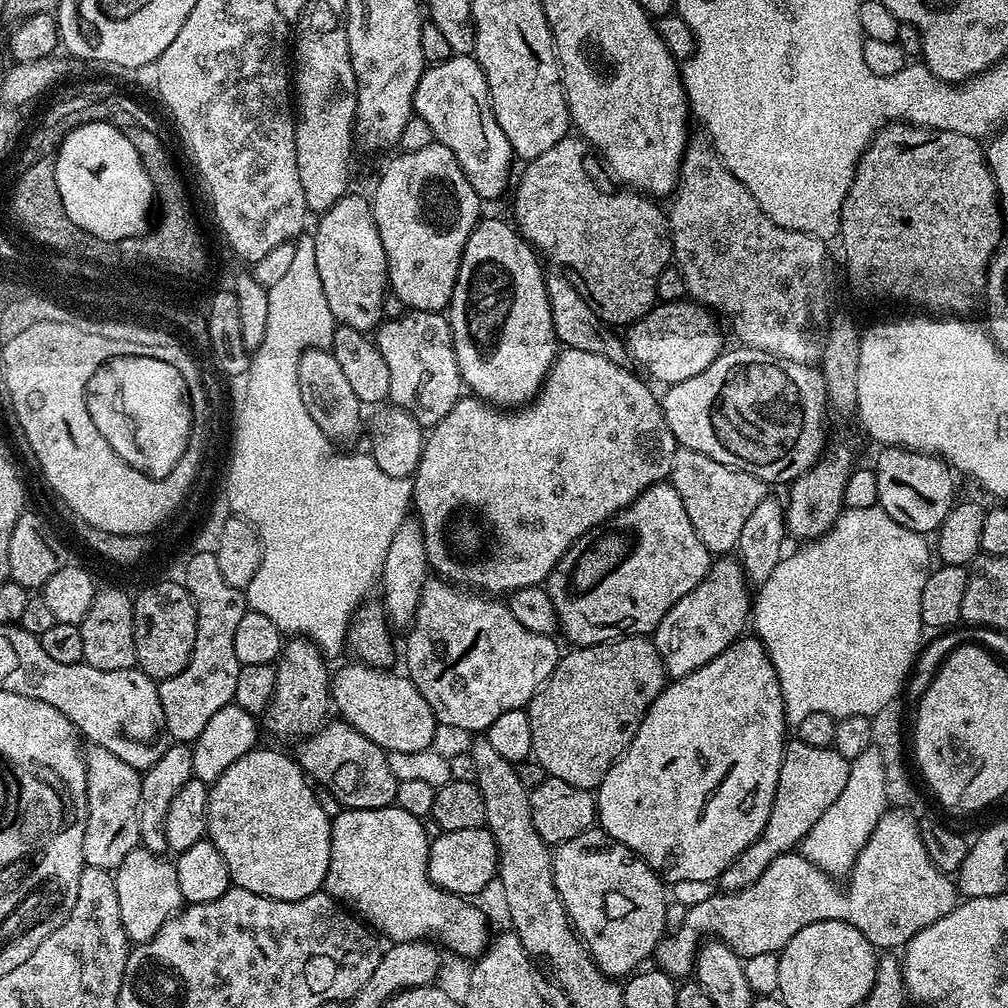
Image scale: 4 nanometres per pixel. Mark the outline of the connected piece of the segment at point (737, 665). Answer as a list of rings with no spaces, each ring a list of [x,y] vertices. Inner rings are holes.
[[[737,638],[729,648],[722,650],[718,658],[706,662],[706,666],[698,666],[690,674],[673,679],[658,694],[658,698],[648,707],[644,717],[636,725],[636,733],[630,746],[610,766],[606,778],[602,778],[599,788],[595,789],[596,819],[602,831],[619,844],[625,844],[636,855],[641,856],[655,870],[661,880],[672,884],[700,884],[703,880],[719,881],[726,866],[734,863],[762,834],[766,822],[770,818],[770,810],[774,806],[774,794],[778,790],[778,774],[782,770],[786,721],[784,718],[784,699],[778,682],[778,674],[764,649],[764,643],[755,638]]]

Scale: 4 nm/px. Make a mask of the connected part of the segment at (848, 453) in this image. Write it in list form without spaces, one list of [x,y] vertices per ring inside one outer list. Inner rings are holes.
[[[829,443],[819,462],[803,472],[798,479],[791,481],[787,489],[788,496],[786,495],[786,528],[791,535],[793,532],[800,542],[811,542],[832,529],[834,522],[845,509],[846,480],[850,478],[853,467],[851,446]]]

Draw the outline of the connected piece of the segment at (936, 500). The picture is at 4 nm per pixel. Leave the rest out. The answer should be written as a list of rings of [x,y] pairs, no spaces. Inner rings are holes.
[[[885,447],[880,456],[880,461],[874,464],[876,477],[878,478],[878,504],[879,507],[894,518],[902,526],[921,534],[932,534],[939,529],[941,522],[946,518],[946,514],[951,510],[956,488],[952,485],[954,472],[951,467],[941,457],[933,456],[927,452],[912,452],[909,448]]]

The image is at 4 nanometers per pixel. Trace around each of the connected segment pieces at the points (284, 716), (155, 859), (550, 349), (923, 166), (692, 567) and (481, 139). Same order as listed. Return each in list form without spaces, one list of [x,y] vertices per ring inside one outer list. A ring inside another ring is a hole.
[[[292,636],[289,641],[275,661],[274,694],[262,713],[263,731],[265,728],[276,740],[292,740],[311,733],[329,719],[328,708],[330,712],[330,668],[324,665],[324,653],[306,636]]]
[[[137,846],[130,850],[130,854],[126,854],[126,858],[122,858],[122,862],[114,870],[122,926],[133,945],[144,944],[154,938],[154,934],[158,934],[164,923],[181,911],[185,903],[182,890],[178,890],[175,863],[171,859],[167,860],[168,858],[167,855]]]
[[[481,219],[470,234],[446,315],[460,379],[467,391],[493,406],[523,406],[535,401],[537,392],[544,385],[552,361],[556,359],[558,341],[554,318],[550,316],[550,298],[546,294],[546,272],[540,269],[541,261],[532,245],[505,220]]]
[[[907,122],[889,123],[877,132],[872,143],[860,156],[856,164],[856,173],[848,185],[848,193],[842,202],[838,240],[844,243],[844,268],[848,271],[848,280],[864,296],[881,296],[884,300],[909,300],[912,304],[921,304],[924,307],[921,309],[932,314],[971,313],[968,311],[972,308],[972,280],[985,279],[992,253],[1000,247],[1002,239],[1000,231],[1004,228],[1000,219],[1002,219],[1002,213],[1000,201],[996,195],[996,183],[988,168],[985,149],[977,137],[958,134],[950,130],[938,132]]]
[[[661,482],[652,484],[637,500],[627,504],[622,511],[614,513],[599,528],[592,529],[585,536],[579,536],[562,554],[560,561],[552,567],[552,573],[549,574],[546,581],[546,591],[550,602],[554,604],[559,631],[561,633],[564,631],[565,638],[570,642],[569,645],[601,644],[607,640],[615,640],[617,636],[625,634],[648,636],[655,633],[657,626],[662,622],[662,618],[666,618],[670,606],[674,606],[683,596],[694,591],[698,586],[698,582],[702,582],[702,578],[706,578],[708,569],[712,567],[713,559],[713,553],[708,551],[708,547],[702,542],[702,538],[698,538],[694,526],[690,526],[690,518],[686,518],[686,506],[682,506],[682,498],[678,498],[678,490],[674,490],[671,483]]]
[[[454,54],[446,62],[425,67],[416,92],[412,95],[412,106],[415,115],[422,117],[426,126],[430,126],[433,137],[439,143],[445,144],[454,154],[454,158],[458,158],[458,166],[462,166],[462,174],[466,174],[466,182],[474,186],[474,194],[478,194],[481,201],[496,200],[507,188],[509,191],[508,171],[512,168],[514,153],[506,134],[502,134],[502,126],[498,126],[498,118],[494,118],[486,74],[481,70],[475,55]]]

